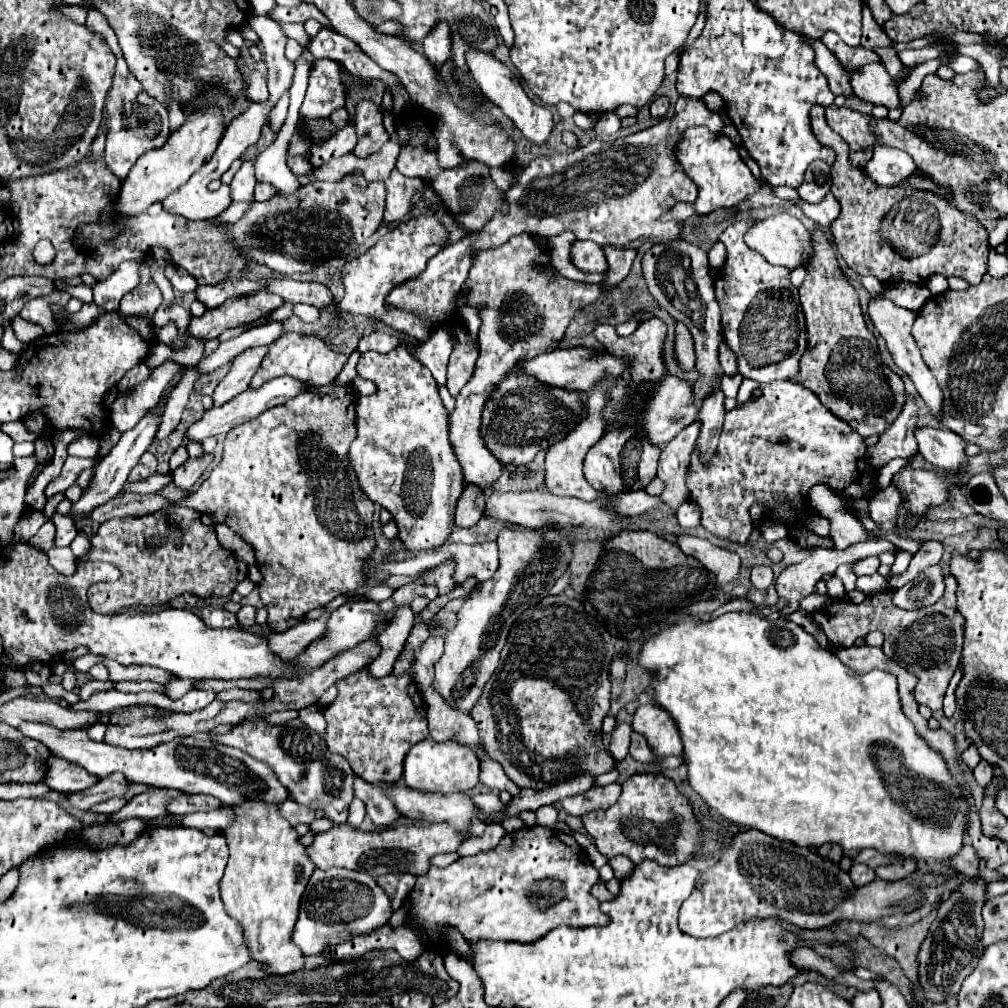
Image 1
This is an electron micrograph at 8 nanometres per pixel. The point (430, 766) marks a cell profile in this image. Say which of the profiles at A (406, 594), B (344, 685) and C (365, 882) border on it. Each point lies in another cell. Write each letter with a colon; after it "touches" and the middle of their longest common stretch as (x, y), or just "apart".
A: apart
B: touches (405, 756)
C: apart

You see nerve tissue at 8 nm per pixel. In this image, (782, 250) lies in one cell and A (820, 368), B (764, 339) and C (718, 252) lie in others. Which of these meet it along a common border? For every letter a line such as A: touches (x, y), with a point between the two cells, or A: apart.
A: touches (813, 249)
B: touches (761, 253)
C: apart

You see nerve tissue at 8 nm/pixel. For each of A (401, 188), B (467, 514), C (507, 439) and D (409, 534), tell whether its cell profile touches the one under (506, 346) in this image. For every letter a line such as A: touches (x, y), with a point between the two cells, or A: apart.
A: apart
B: touches (478, 488)
C: touches (480, 420)
D: touches (453, 451)

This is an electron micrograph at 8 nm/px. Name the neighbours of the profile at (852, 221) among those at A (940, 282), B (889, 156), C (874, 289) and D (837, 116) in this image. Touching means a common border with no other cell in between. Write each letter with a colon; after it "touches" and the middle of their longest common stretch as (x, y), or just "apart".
A: touches (935, 274)
B: touches (877, 182)
C: touches (875, 277)
D: touches (835, 131)

